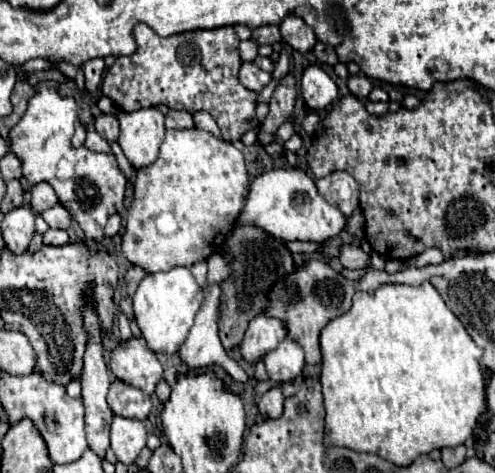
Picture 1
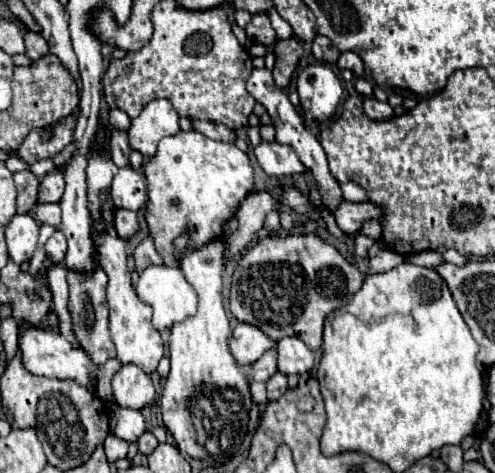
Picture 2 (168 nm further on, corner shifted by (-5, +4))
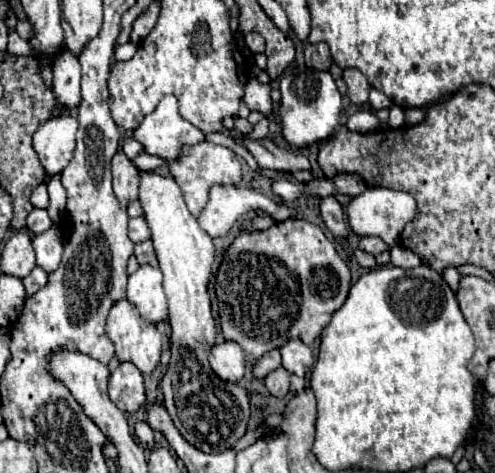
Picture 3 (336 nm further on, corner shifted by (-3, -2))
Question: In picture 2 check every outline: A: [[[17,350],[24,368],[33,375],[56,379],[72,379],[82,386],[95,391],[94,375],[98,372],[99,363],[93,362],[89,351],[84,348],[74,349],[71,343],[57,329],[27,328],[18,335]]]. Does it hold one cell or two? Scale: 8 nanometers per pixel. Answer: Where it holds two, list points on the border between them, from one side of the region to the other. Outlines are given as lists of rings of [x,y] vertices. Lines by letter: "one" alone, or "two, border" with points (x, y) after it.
A: one

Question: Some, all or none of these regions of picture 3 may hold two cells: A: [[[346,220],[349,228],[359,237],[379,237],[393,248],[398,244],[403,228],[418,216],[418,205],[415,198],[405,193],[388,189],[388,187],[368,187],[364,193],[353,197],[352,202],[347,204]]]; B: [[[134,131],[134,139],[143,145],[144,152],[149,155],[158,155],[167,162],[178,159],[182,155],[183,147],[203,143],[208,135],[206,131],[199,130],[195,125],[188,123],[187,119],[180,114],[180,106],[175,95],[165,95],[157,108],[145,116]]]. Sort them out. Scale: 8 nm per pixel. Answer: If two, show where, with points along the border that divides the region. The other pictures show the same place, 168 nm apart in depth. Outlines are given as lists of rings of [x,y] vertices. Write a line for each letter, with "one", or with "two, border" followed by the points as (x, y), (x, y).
A: one
B: one

